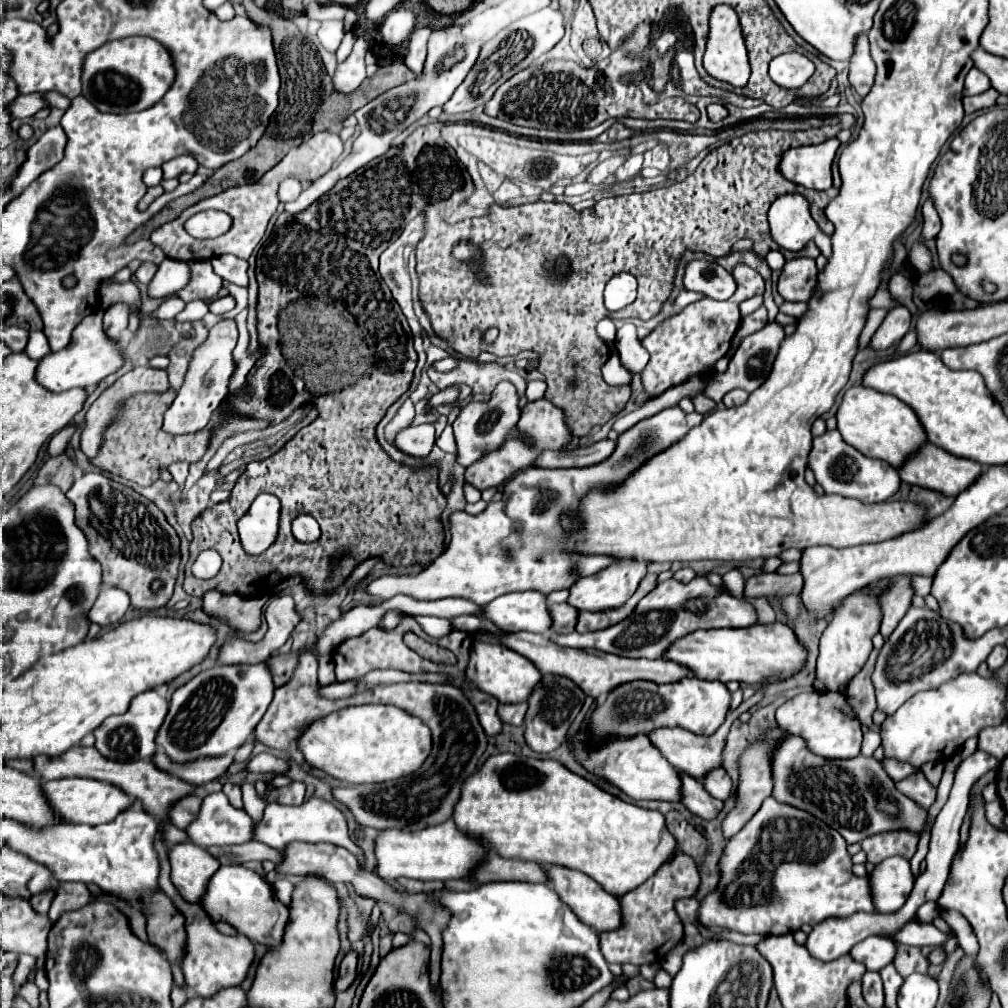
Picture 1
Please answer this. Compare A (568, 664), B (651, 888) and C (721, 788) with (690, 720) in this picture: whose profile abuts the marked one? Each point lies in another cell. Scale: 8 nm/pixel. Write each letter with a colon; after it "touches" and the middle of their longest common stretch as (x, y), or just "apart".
A: touches (648, 680)
B: apart
C: apart

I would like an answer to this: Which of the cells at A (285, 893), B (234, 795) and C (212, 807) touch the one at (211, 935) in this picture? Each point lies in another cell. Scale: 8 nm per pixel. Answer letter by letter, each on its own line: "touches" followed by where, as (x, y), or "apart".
A: apart
B: apart
C: apart

